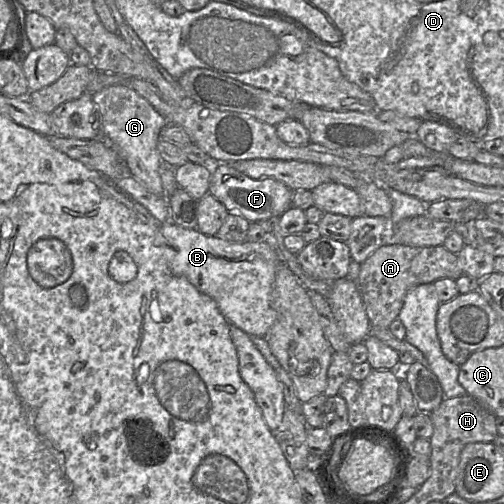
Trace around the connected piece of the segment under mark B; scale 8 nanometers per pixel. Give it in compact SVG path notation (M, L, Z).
M171 221L162 223L160 229L166 243L174 249L172 273L185 277L200 292L210 296L231 325L250 336L266 337L276 320L271 292L279 265L279 257L270 243L266 239L233 243L217 234L205 235L198 229L184 228Z

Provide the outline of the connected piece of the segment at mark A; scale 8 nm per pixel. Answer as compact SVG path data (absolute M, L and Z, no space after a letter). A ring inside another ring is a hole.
M384 243L360 265L357 285L362 295L372 327L389 328L398 318L407 292L421 284L434 283L442 278L456 280L463 274L458 256L444 245L411 247Z

